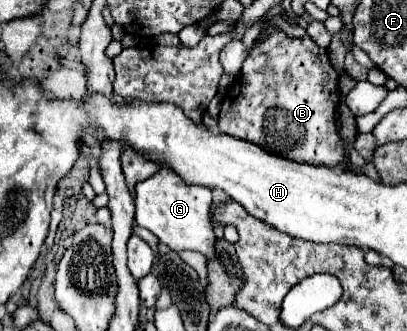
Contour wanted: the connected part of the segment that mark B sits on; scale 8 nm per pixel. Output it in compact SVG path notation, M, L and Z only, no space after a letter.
M272 29L270 35L256 43L246 57L240 79L234 81L230 91L226 91L218 117L218 131L224 135L234 135L236 139L250 141L274 155L292 159L296 163L338 167L344 161L344 147L336 131L336 105L338 105L338 73L328 61L328 51L318 47L308 35L294 39Z

